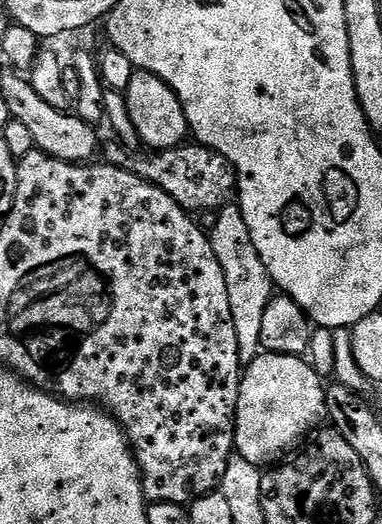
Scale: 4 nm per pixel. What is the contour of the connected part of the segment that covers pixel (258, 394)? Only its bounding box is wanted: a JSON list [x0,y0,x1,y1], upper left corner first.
[235,353,328,469]

